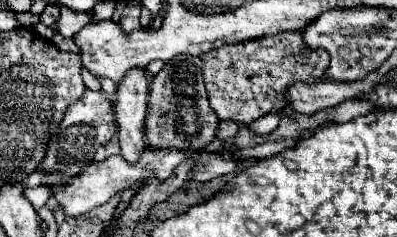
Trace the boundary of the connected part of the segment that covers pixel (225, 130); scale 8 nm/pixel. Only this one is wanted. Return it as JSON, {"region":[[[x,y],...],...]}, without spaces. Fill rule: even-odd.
{"region":[[[231,120],[220,122],[216,137],[219,140],[225,140],[227,138],[235,136],[238,132],[238,129],[239,124],[232,122]]]}

